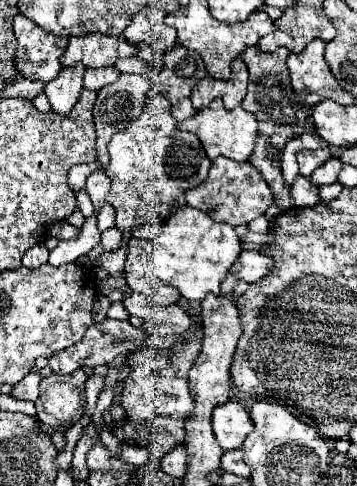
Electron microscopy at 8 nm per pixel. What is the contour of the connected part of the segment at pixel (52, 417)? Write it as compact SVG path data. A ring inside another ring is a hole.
M77 369L69 375L49 375L41 379L41 395L35 401L39 421L55 427L55 431L69 429L79 422L86 405L85 373Z

